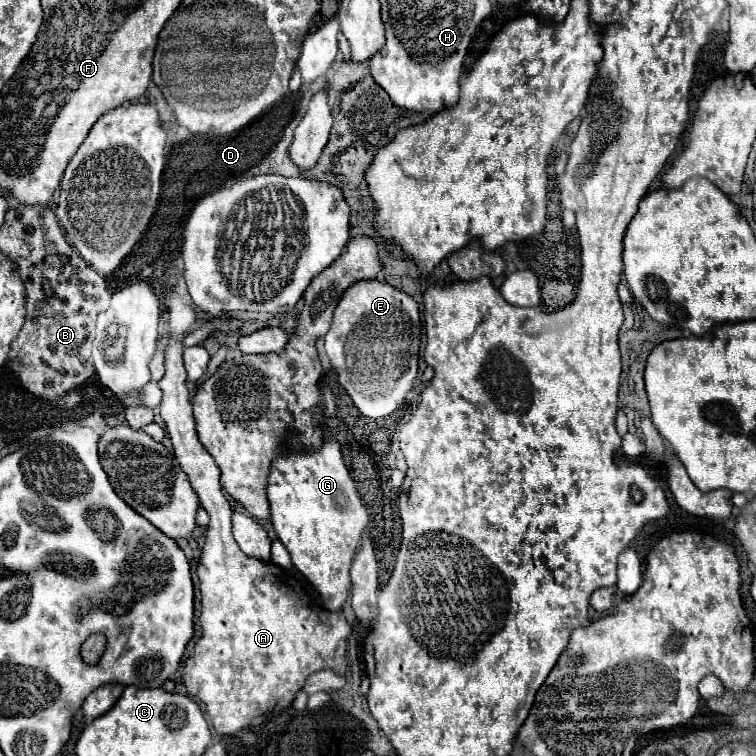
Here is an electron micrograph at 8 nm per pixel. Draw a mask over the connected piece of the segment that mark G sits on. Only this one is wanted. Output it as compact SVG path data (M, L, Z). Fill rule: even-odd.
M324 443L316 453L286 453L274 459L268 477L270 519L278 539L288 549L294 567L310 583L326 611L342 611L350 591L350 565L360 547L360 535L368 523L366 507L356 491L356 485L342 461L338 443Z

